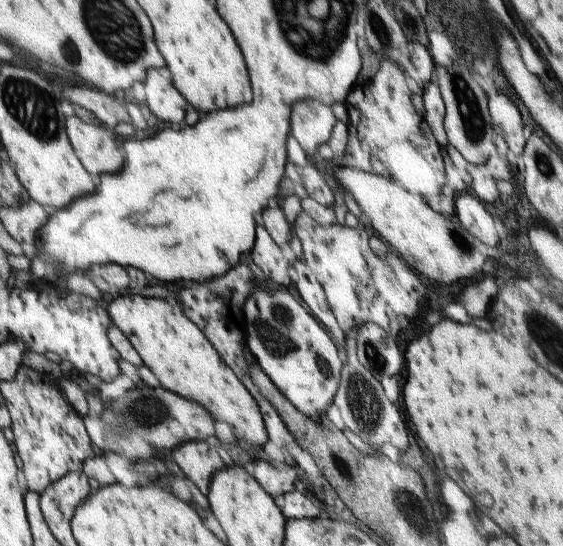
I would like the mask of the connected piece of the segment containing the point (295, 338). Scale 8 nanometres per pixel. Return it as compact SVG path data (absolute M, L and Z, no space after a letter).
M265 287L258 289L247 301L246 312L255 361L296 409L318 422L339 390L343 351L304 305L284 289L275 293L268 293Z

